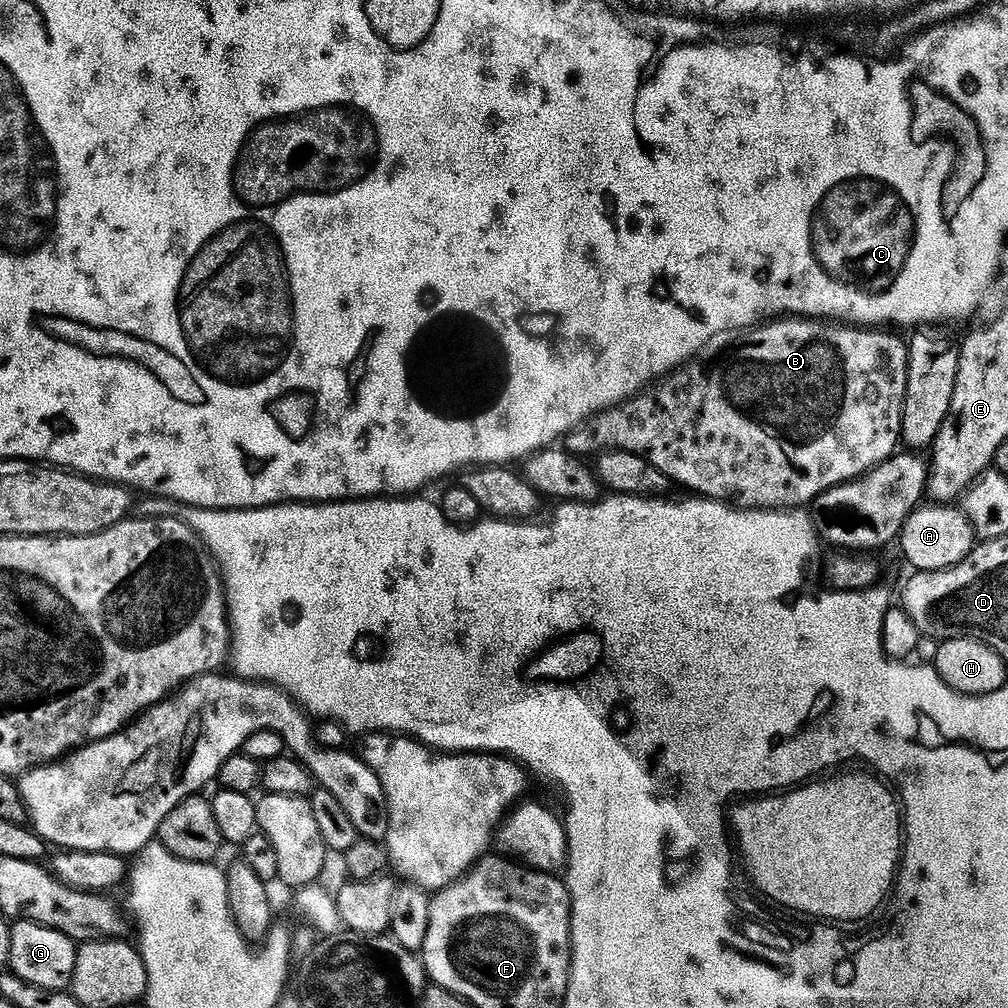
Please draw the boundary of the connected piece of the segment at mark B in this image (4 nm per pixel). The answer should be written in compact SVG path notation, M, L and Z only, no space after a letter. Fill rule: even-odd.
M793 316L791 318L777 318L771 322L765 322L751 329L751 331L747 333L747 336L748 341L746 341L745 344L738 345L721 364L716 364L713 368L703 368L700 362L689 363L687 366L677 368L675 372L670 372L667 376L655 381L651 386L645 388L643 392L633 396L630 400L624 401L623 404L615 408L609 408L607 412L600 412L598 415L593 416L591 420L581 424L579 428L575 428L574 431L563 437L563 447L571 452L573 456L579 456L581 458L588 458L588 455L591 457L593 454L599 453L602 446L608 450L619 450L621 452L629 452L630 454L638 454L642 458L646 458L646 462L650 462L650 466L654 466L659 472L670 477L673 485L680 487L681 484L682 487L689 488L689 490L692 491L689 493L695 494L697 497L727 502L741 508L766 508L769 510L798 510L803 506L808 506L804 504L810 503L811 505L813 502L816 502L824 492L828 492L841 484L846 484L848 481L854 481L859 477L867 476L872 469L878 468L880 464L885 463L888 459L897 454L902 444L900 427L902 426L903 406L904 399L906 398L909 351L909 345L906 343L905 337L900 337L903 335L897 334L892 330L869 330L867 327L853 326L847 322L837 322L823 318L809 318L807 316Z

